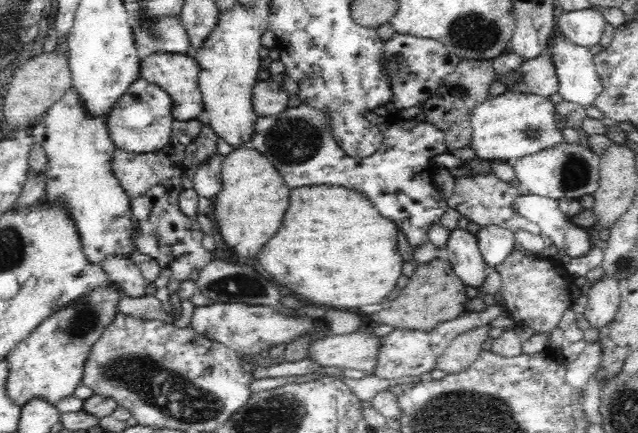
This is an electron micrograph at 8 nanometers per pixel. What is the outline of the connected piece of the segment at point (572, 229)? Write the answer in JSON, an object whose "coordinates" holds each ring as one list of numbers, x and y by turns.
{"coordinates":[[526,192,521,193,512,203,515,203,515,209,520,216,540,228,541,235,551,238,553,244,565,250,568,256,584,256,594,246,591,240,594,233,588,233,586,229,572,222,558,208,557,200]]}

